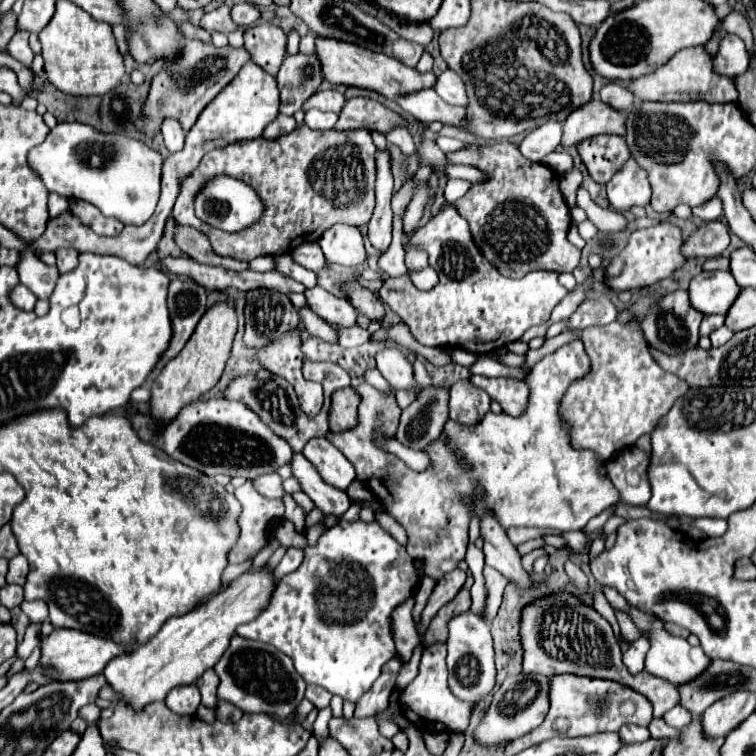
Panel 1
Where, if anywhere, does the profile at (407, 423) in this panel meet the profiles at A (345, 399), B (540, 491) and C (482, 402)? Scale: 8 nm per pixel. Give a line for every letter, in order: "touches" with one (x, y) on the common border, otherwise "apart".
A: apart
B: touches (437, 436)
C: touches (448, 402)

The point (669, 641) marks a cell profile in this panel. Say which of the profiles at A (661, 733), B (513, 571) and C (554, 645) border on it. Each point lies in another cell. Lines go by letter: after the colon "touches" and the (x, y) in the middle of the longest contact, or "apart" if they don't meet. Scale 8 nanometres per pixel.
A: apart
B: apart
C: touches (661, 677)

